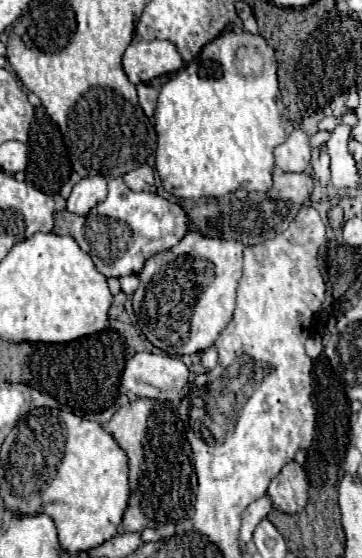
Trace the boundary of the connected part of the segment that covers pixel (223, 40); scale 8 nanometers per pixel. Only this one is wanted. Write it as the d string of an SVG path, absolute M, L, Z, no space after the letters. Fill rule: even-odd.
M224 31L222 35L218 35L212 43L208 43L200 55L186 63L176 77L172 77L168 83L162 85L160 95L158 95L158 105L156 105L156 135L158 135L158 147L156 147L156 171L162 179L162 185L168 193L172 193L174 197L180 199L202 199L202 197L224 197L228 193L234 193L236 189L244 189L244 191L260 191L266 193L268 187L272 187L272 171L274 171L274 147L278 147L280 143L284 143L286 133L282 129L282 121L280 121L280 89L278 89L278 81L276 81L276 59L274 59L274 49L264 43L264 37L260 35L252 35L246 31Z

